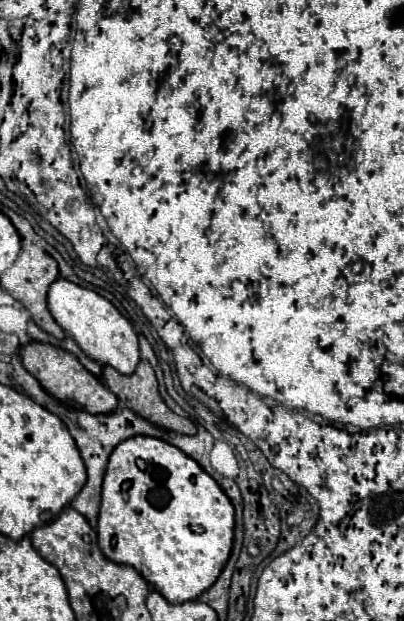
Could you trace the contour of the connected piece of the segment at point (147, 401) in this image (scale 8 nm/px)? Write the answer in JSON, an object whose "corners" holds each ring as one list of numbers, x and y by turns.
{"corners":[[142,360,136,368,136,372,132,376,122,376,120,372,116,372,112,366,106,366,104,372,102,372,102,378,106,382,106,386,116,394,116,398,120,400,120,406,128,406,132,412,136,412,138,416,146,418,148,422,164,428,164,430,172,430,172,432,178,432,178,434,186,434,186,436,194,436,196,434,196,426,192,420,188,418,180,418,178,414,174,414,162,400,160,392,158,392,158,382,156,382,156,374,152,370,152,366]]}

